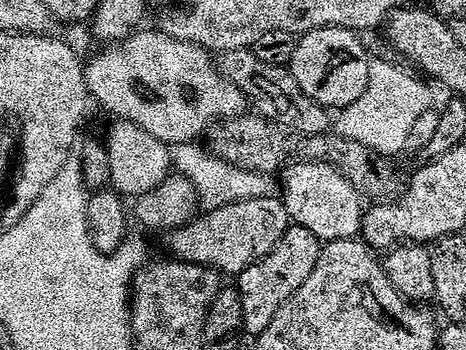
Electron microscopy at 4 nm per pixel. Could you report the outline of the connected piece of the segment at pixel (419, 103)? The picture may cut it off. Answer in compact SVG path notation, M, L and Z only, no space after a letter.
M374 59L369 65L369 81L367 90L363 90L363 98L359 98L359 102L351 106L340 109L338 116L341 117L338 120L336 117L335 120L336 135L355 142L362 149L370 148L381 156L393 156L396 152L404 153L407 134L411 134L419 114L431 107L429 92L425 89L426 81L418 78L412 71L409 72L404 72L385 60Z

